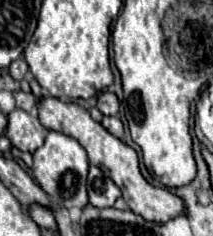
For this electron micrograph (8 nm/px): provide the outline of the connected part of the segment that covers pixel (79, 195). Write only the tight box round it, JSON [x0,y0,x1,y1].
[33,130,89,208]

